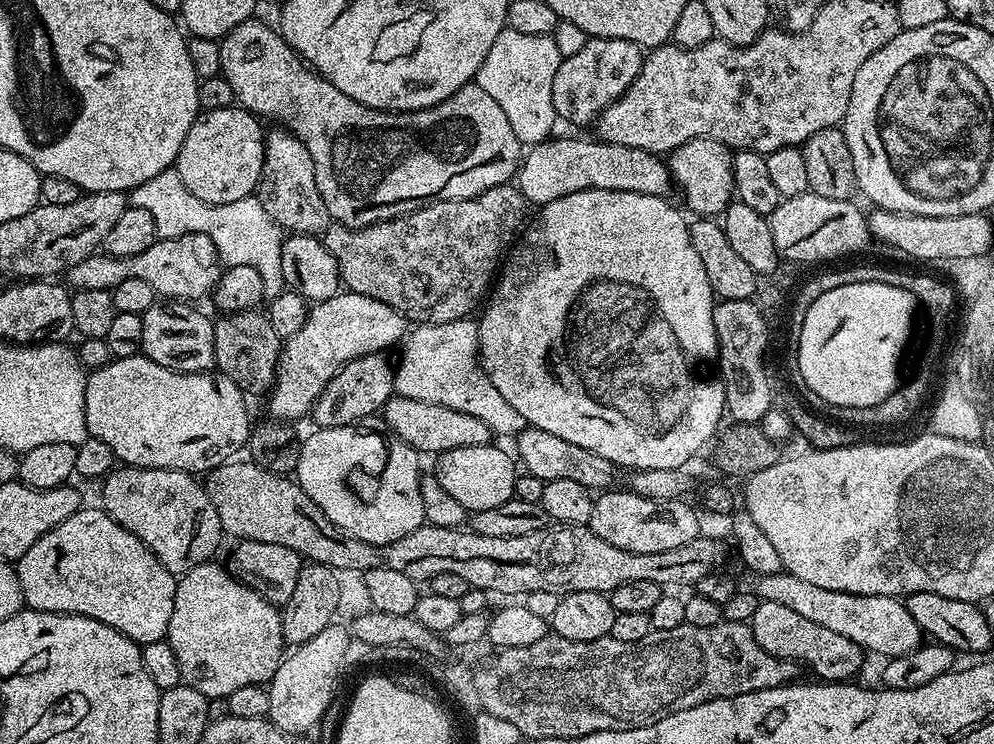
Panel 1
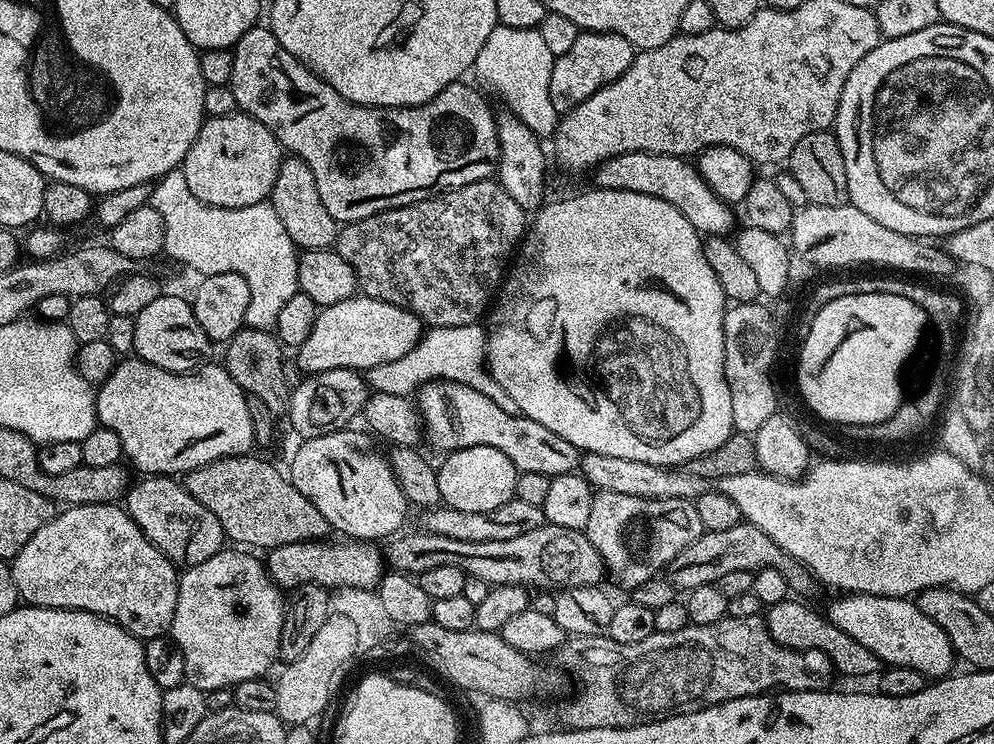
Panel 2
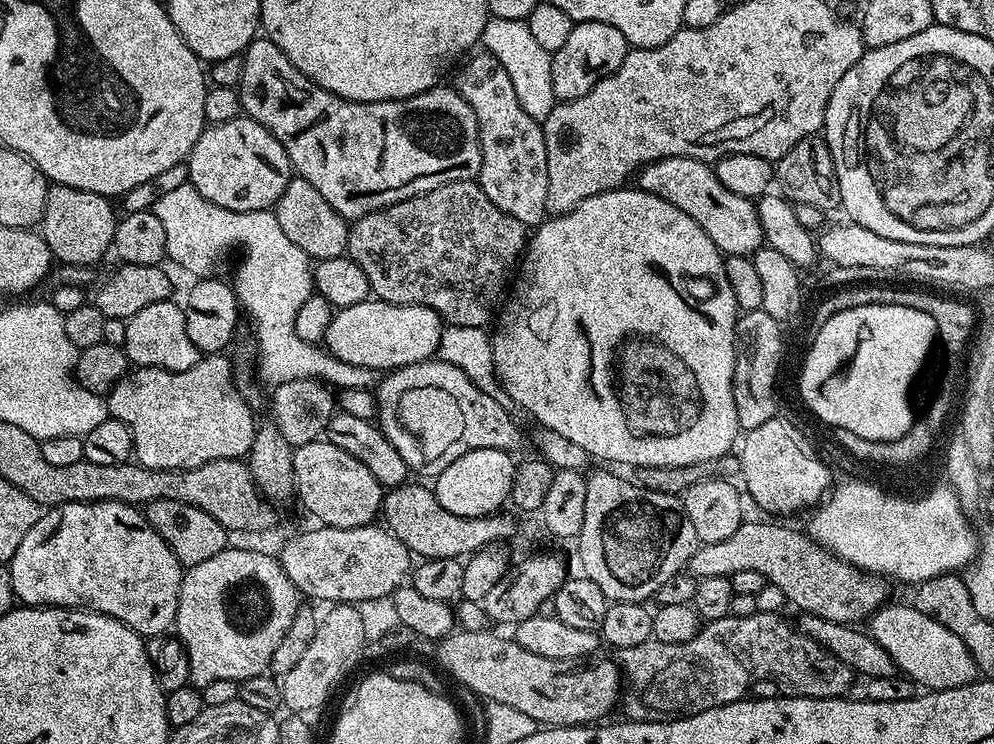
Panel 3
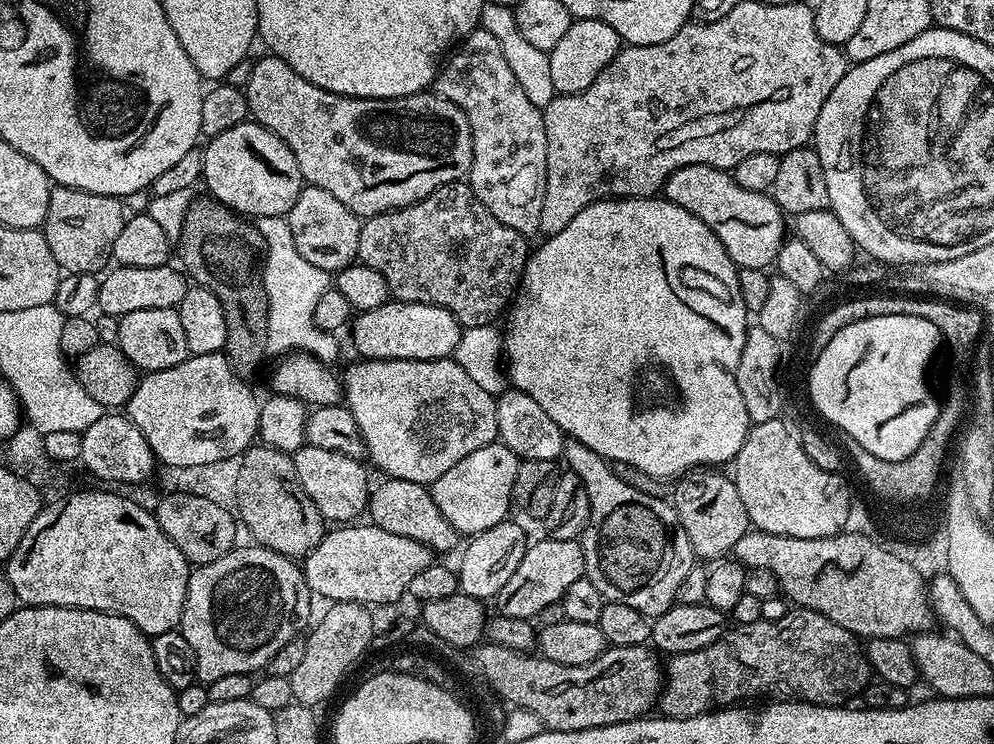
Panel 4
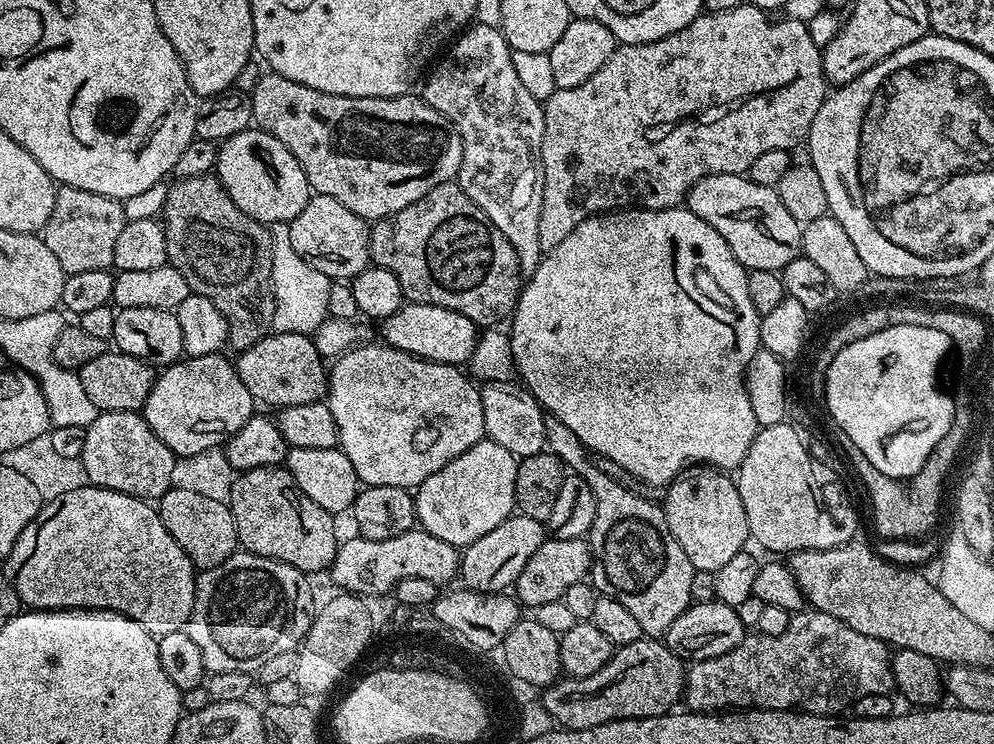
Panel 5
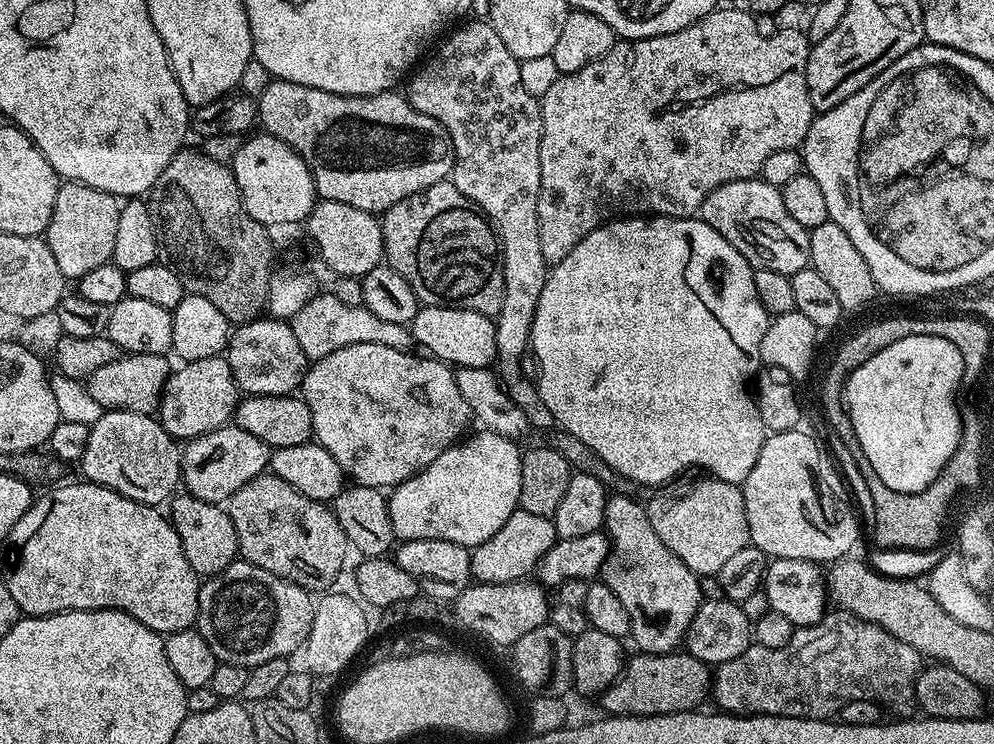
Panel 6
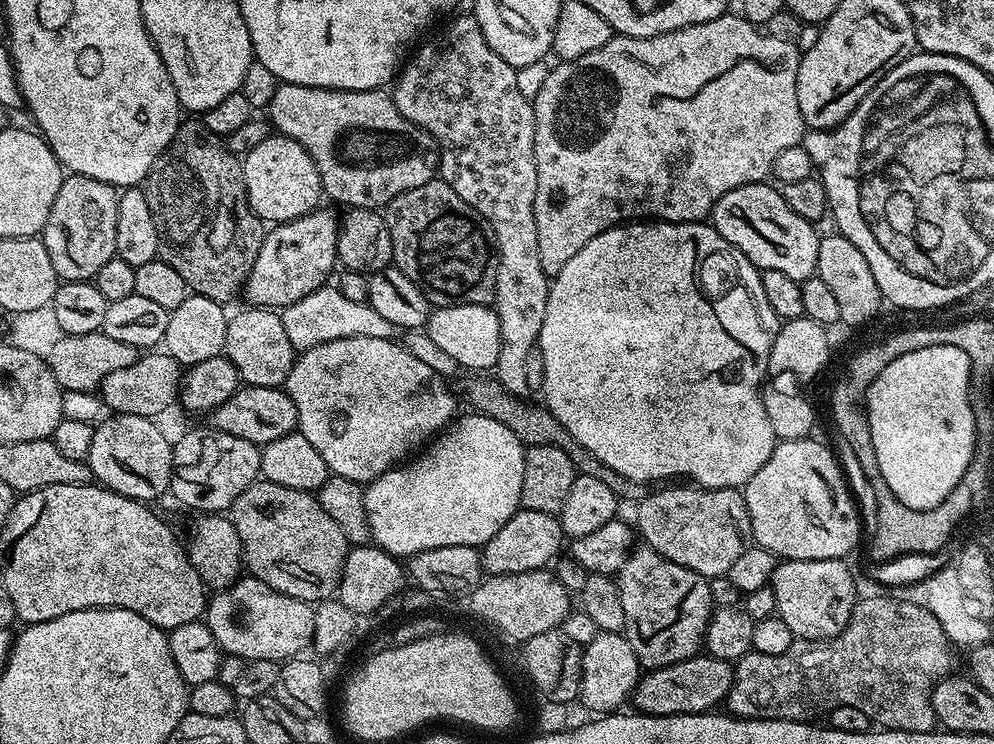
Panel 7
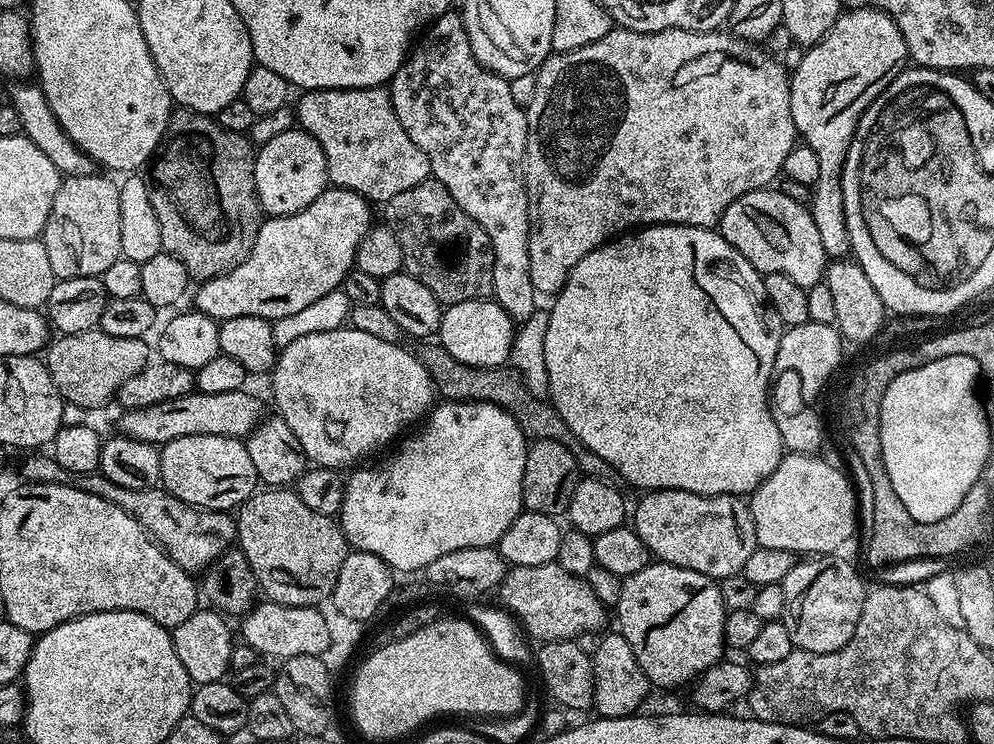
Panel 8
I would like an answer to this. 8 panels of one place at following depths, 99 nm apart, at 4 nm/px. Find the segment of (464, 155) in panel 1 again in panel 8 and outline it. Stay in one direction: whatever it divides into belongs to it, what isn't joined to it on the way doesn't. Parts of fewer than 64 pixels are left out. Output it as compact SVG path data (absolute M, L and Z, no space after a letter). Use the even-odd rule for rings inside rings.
M387 87L318 88L301 96L294 104L299 127L322 146L328 178L335 187L354 190L369 202L383 202L429 179L430 162L398 122Z

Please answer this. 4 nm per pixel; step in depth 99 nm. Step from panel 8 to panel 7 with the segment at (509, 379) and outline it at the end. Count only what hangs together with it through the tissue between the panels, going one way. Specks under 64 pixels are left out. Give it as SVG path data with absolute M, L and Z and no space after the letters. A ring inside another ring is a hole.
M494 378L470 381L464 388L464 396L468 399L469 406L472 407L469 409L475 410L479 415L489 416L502 422L520 439L521 444L528 448L558 446L558 450L565 452L570 462L574 462L577 473L590 478L599 478L609 490L614 490L617 501L639 502L648 497L650 488L645 481L626 478L626 474L618 474L618 470L610 470L610 466L598 462L598 458L594 458L594 454L590 454L590 450L586 450L586 446L582 446L582 442L578 442L578 438L574 438L574 434L570 434L570 430L566 430L566 426L562 426L562 422L558 422L558 418L554 418L554 414L549 412L547 407L539 403L538 405L531 404L531 399L510 394Z

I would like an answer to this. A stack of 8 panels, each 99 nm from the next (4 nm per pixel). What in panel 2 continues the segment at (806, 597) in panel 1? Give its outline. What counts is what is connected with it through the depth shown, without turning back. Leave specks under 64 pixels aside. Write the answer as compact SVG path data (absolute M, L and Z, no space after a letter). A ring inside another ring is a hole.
M844 594L839 597L841 600L833 602L829 608L826 608L826 615L834 626L846 630L850 638L855 638L857 642L862 642L866 650L874 650L874 654L885 665L897 668L906 666L918 670L925 678L943 678L953 671L952 663L957 663L958 657L952 651L950 638L911 599L903 596L866 596L863 594Z

